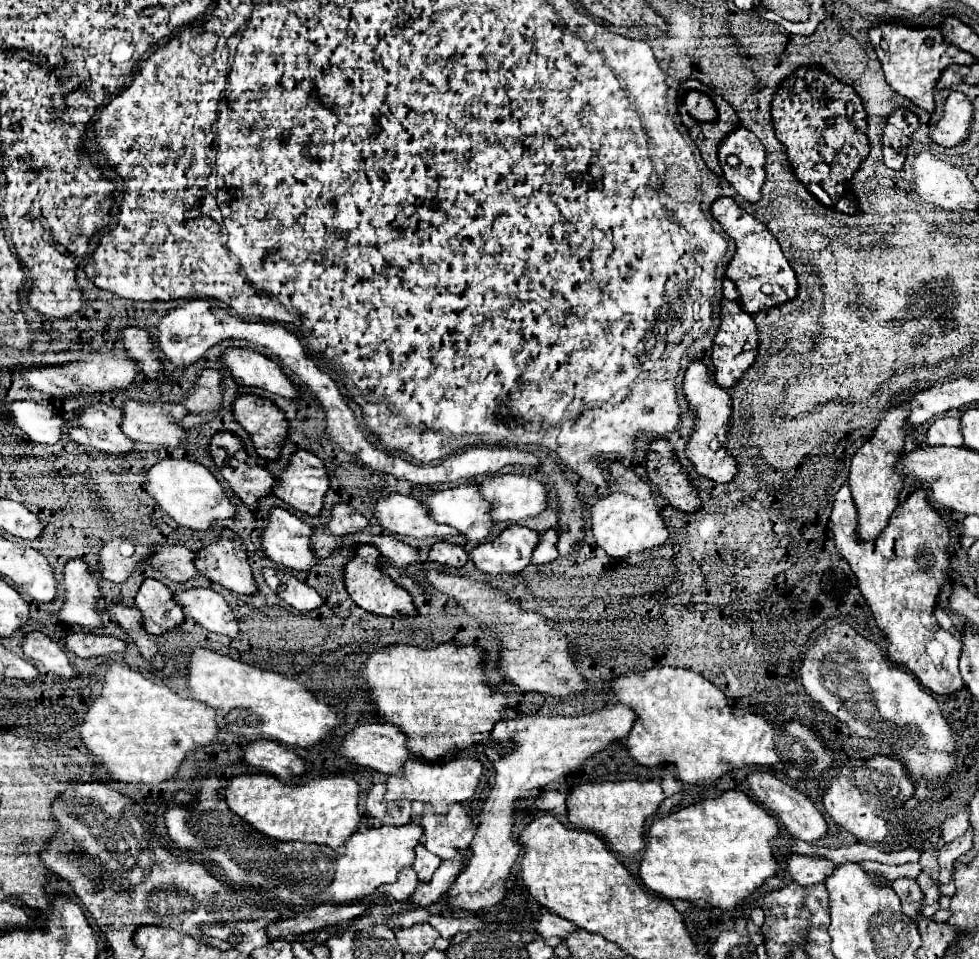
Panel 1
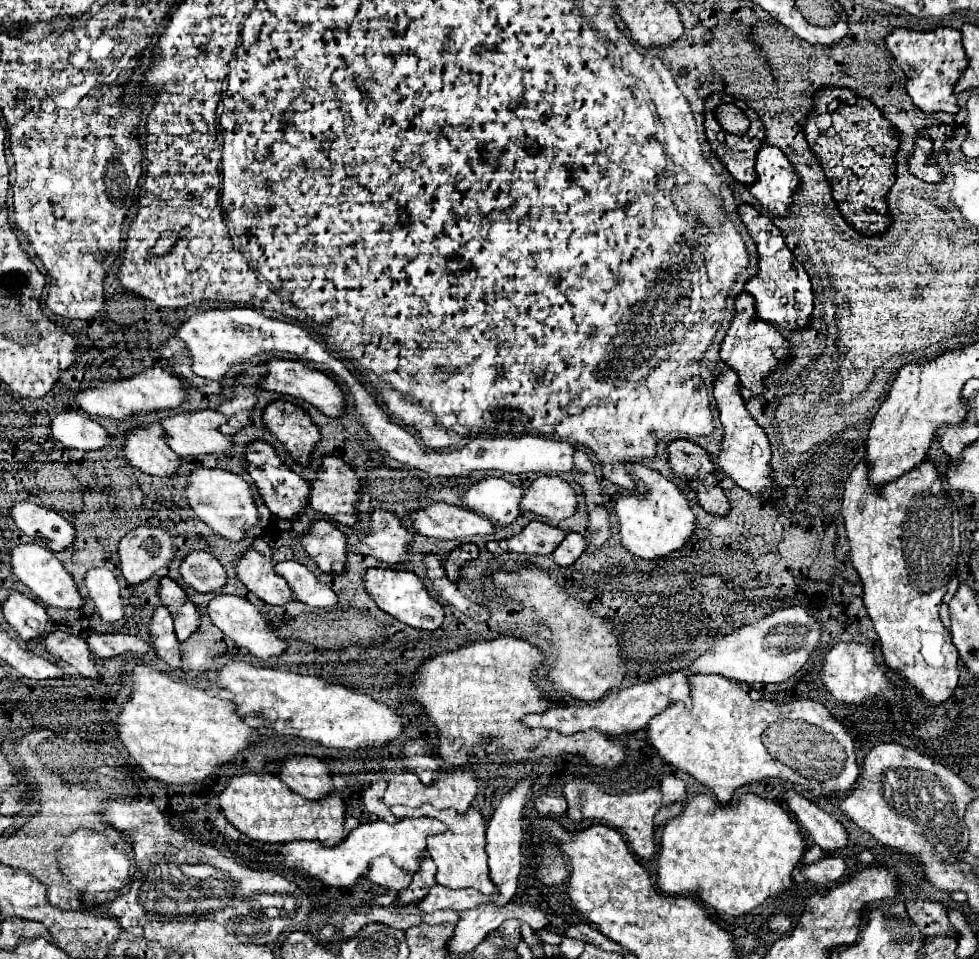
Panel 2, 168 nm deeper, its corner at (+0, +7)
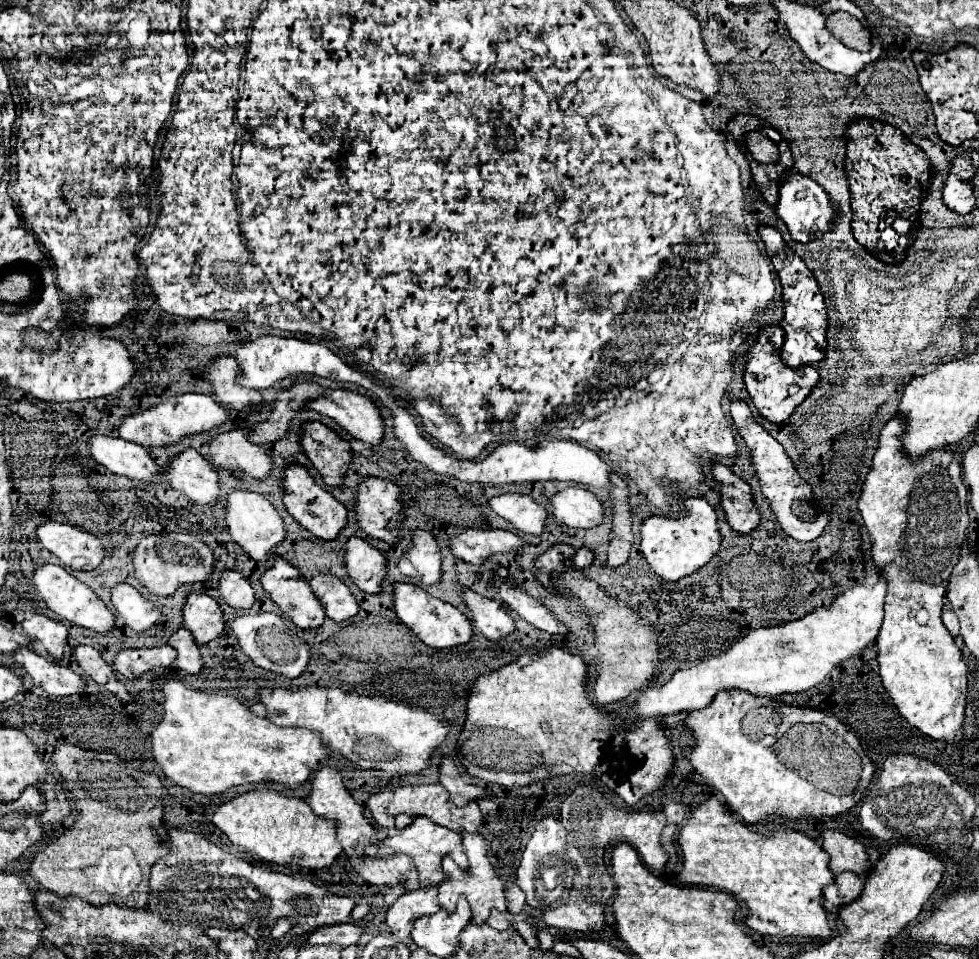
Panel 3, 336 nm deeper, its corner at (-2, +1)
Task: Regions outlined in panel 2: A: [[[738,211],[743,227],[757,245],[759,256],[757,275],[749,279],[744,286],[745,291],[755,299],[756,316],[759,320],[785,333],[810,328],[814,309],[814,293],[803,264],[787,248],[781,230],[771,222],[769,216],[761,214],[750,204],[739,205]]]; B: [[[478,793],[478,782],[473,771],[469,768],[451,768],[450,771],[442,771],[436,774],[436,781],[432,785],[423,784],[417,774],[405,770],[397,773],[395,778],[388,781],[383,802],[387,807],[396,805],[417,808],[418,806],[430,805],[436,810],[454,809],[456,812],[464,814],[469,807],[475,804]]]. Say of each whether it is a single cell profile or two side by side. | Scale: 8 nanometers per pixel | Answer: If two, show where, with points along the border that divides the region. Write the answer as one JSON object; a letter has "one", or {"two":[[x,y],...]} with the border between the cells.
{"A":"one","B":"one"}

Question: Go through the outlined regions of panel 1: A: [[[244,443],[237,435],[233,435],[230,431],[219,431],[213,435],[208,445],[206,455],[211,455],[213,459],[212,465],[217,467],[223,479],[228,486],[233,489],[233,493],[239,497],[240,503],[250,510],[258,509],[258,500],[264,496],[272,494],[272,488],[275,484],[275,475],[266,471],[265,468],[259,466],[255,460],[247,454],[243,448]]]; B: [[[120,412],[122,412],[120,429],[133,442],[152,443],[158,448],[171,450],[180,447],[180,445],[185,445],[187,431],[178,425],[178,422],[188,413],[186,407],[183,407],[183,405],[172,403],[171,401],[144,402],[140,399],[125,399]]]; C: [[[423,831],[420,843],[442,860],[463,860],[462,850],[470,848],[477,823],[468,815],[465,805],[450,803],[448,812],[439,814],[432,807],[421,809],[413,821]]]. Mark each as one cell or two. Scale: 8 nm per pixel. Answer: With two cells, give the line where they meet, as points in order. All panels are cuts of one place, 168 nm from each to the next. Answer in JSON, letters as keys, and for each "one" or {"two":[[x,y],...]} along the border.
{"A":"one","B":"one","C":"one"}

